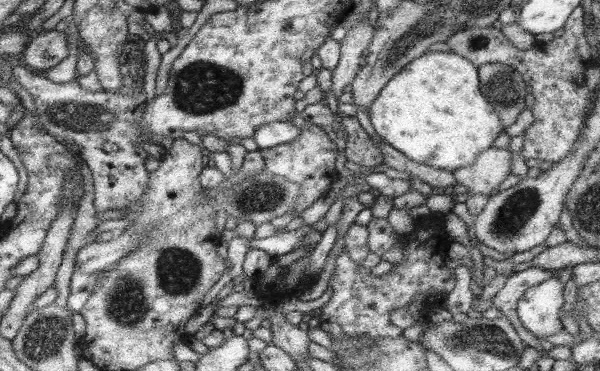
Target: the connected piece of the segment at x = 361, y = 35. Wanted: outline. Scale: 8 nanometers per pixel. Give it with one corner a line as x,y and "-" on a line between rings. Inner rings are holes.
359,18
355,22
355,28
347,28
345,38
341,40
339,64
331,72
331,92
335,98
339,98
343,94
343,88
349,86
349,82
355,78
357,70
361,68
357,58
369,46
373,32
375,32
375,26
371,26
367,18

